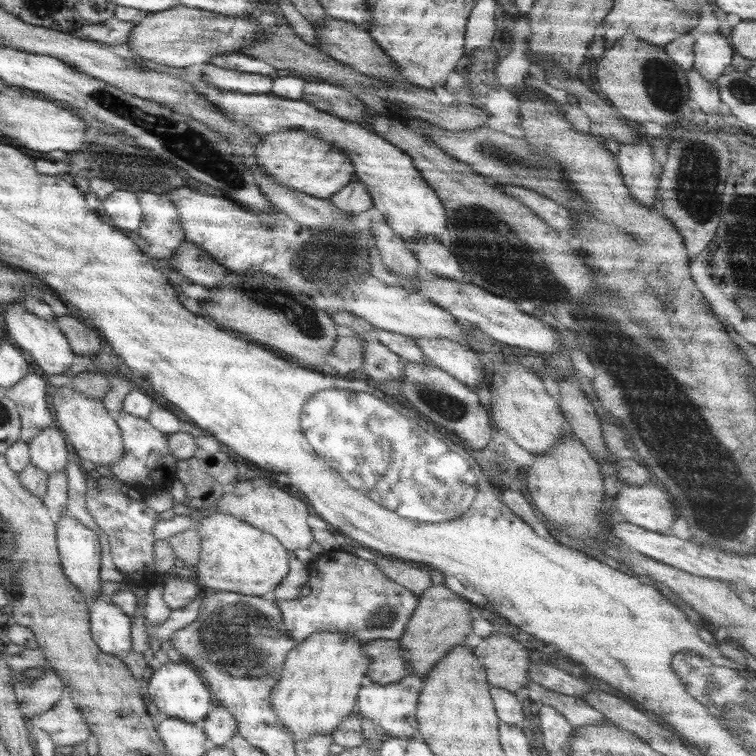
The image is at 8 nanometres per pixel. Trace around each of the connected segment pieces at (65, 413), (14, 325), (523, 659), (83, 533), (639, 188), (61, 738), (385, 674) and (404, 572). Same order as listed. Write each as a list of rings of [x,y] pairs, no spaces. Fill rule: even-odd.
[[[70,385],[55,388],[51,396],[56,416],[54,426],[64,434],[67,443],[74,448],[75,454],[81,461],[110,466],[122,459],[124,445],[115,415],[106,410],[102,401],[90,399],[76,392]]]
[[[8,304],[4,309],[4,324],[9,332],[10,339],[18,345],[26,354],[30,354],[36,362],[36,366],[43,372],[46,378],[54,374],[71,375],[70,366],[77,361],[76,354],[72,350],[66,335],[52,321],[42,320],[28,312],[22,304]]]
[[[493,632],[472,651],[484,665],[486,680],[491,687],[514,693],[530,682],[528,650],[514,638]]]
[[[65,511],[56,520],[56,539],[59,552],[60,564],[66,578],[80,589],[80,592],[88,598],[88,602],[96,595],[100,595],[100,559],[101,546],[99,537],[90,528],[86,528],[70,517]]]
[[[641,137],[635,143],[620,144],[616,157],[624,184],[632,198],[640,204],[654,207],[662,168],[655,149]]]
[[[67,693],[42,714],[30,717],[32,728],[40,729],[51,736],[54,746],[86,743],[92,738],[90,727],[82,711]]]
[[[373,640],[365,643],[363,651],[369,656],[368,683],[392,684],[411,673],[397,641]]]
[[[379,553],[374,554],[376,554],[376,558],[373,559],[374,564],[390,580],[393,580],[396,584],[401,584],[415,595],[421,595],[432,585],[432,579],[430,579],[428,571],[410,566],[399,559],[378,556]]]

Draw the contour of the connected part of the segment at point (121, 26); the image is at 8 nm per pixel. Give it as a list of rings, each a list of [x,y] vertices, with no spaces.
[[[141,12],[137,20],[132,22],[126,22],[122,20],[116,20],[116,18],[110,18],[110,20],[104,20],[104,24],[90,24],[90,26],[82,26],[78,28],[76,32],[82,34],[82,36],[88,36],[96,42],[104,42],[104,44],[122,44],[128,43],[128,37],[133,31],[138,20],[144,17],[144,12]]]

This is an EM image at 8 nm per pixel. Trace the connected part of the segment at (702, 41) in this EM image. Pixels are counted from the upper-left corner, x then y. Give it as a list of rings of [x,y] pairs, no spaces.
[[[695,33],[693,69],[697,70],[707,81],[715,80],[731,69],[730,61],[734,50],[730,45],[727,33]]]

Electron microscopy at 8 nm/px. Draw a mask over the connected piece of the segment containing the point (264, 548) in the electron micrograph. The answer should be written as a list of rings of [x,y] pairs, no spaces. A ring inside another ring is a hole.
[[[212,513],[201,521],[196,533],[200,535],[200,554],[195,567],[195,582],[206,591],[222,590],[246,596],[266,597],[288,574],[288,550],[274,536],[246,524],[238,517]]]

